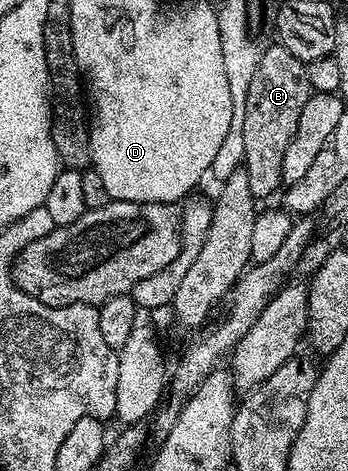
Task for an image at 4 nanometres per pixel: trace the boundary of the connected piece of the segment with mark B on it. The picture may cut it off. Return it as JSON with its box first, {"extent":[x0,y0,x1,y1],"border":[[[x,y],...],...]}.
{"extent":[243,43,312,199],"border":[[[273,43],[270,49],[262,52],[259,67],[255,67],[255,76],[251,79],[251,88],[247,90],[247,115],[243,122],[243,167],[247,171],[254,197],[264,199],[277,188],[282,188],[283,157],[287,155],[295,127],[299,127],[303,103],[307,103],[312,93],[306,62],[295,59],[295,55],[291,55],[291,51],[279,43]]]}

